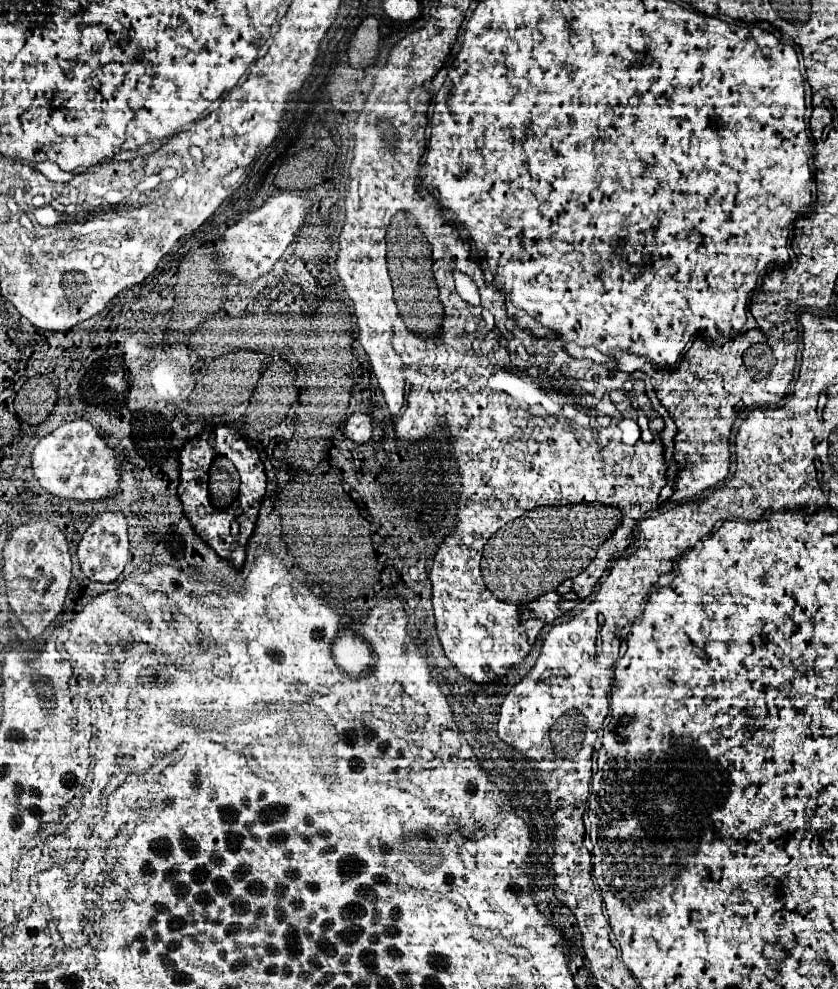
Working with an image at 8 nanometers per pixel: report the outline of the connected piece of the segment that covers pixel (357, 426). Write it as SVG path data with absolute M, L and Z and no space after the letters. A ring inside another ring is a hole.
M354 413L344 423L346 437L353 442L368 442L373 437L373 429L371 426L372 418L370 415L361 413L357 417L356 413Z

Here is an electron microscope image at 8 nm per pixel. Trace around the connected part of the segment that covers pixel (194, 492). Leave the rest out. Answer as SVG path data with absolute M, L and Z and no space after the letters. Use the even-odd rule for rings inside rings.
M230 426L228 428L214 428L214 432L210 432L210 436L194 436L190 438L182 450L180 450L180 486L178 486L178 496L182 500L184 506L184 514L188 516L190 524L194 526L196 534L202 536L204 542L208 542L208 546L222 558L228 558L236 568L242 568L244 564L244 550L246 550L246 542L254 532L254 524L256 524L256 516L258 516L258 508L266 490L266 474L264 474L264 464L256 452L256 448L250 444L250 440L240 438ZM216 456L228 456L234 466L240 472L242 478L242 494L238 494L238 498L226 506L226 510L218 510L218 506L214 506L210 502L210 490L208 490L208 470L210 464Z

